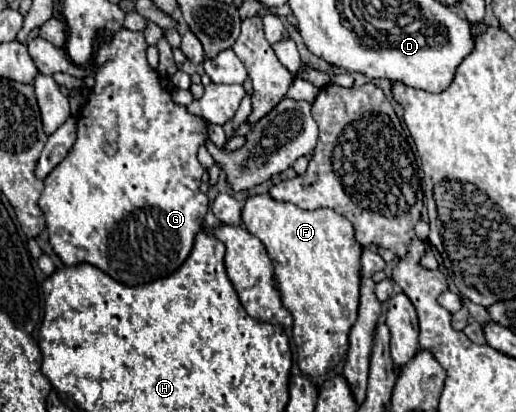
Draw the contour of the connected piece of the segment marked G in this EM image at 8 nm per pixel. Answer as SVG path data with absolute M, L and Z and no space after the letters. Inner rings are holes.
M121 29L117 35L113 35L113 39L109 43L103 43L99 47L95 63L97 65L101 63L101 67L95 73L95 89L91 91L89 101L77 121L77 141L73 145L73 151L45 177L45 189L39 197L39 207L47 219L49 243L53 247L53 251L59 255L59 259L69 267L79 265L79 263L95 265L97 269L101 269L115 281L129 285L129 287L145 285L145 283L151 283L151 281L157 281L157 279L163 279L163 277L169 277L171 273L175 273L191 255L195 235L203 229L203 217L207 213L207 195L199 191L201 175L205 173L205 169L197 161L197 149L205 143L205 121L187 113L185 107L175 105L171 101L171 95L159 87L159 75L149 67L145 55L147 55L147 43L145 43L145 37L141 31Z

